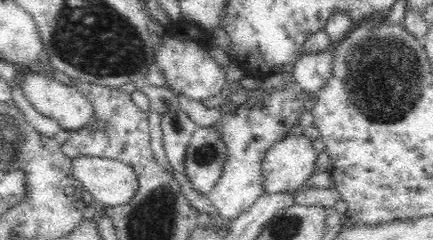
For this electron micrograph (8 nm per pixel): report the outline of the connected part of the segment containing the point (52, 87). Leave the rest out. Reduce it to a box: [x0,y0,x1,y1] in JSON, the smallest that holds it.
[19,73,93,130]

